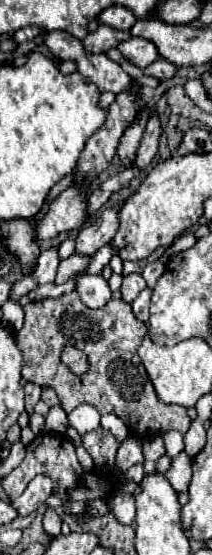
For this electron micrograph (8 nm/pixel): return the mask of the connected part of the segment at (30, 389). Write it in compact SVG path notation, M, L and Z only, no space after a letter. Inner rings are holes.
M25 383L25 411L27 415L33 415L33 407L41 399L41 387L35 383Z

